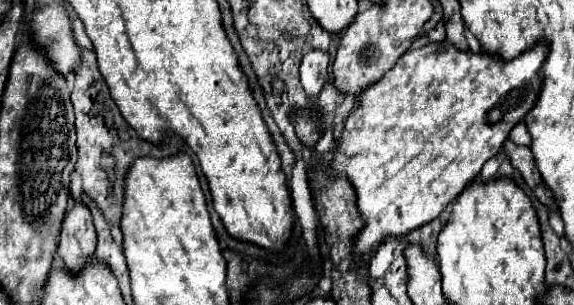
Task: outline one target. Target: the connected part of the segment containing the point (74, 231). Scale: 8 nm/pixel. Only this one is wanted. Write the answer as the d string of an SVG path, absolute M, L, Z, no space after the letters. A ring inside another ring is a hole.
M73 201L61 225L57 255L65 261L67 269L79 271L85 261L93 257L95 241L97 237L89 207L83 201Z

